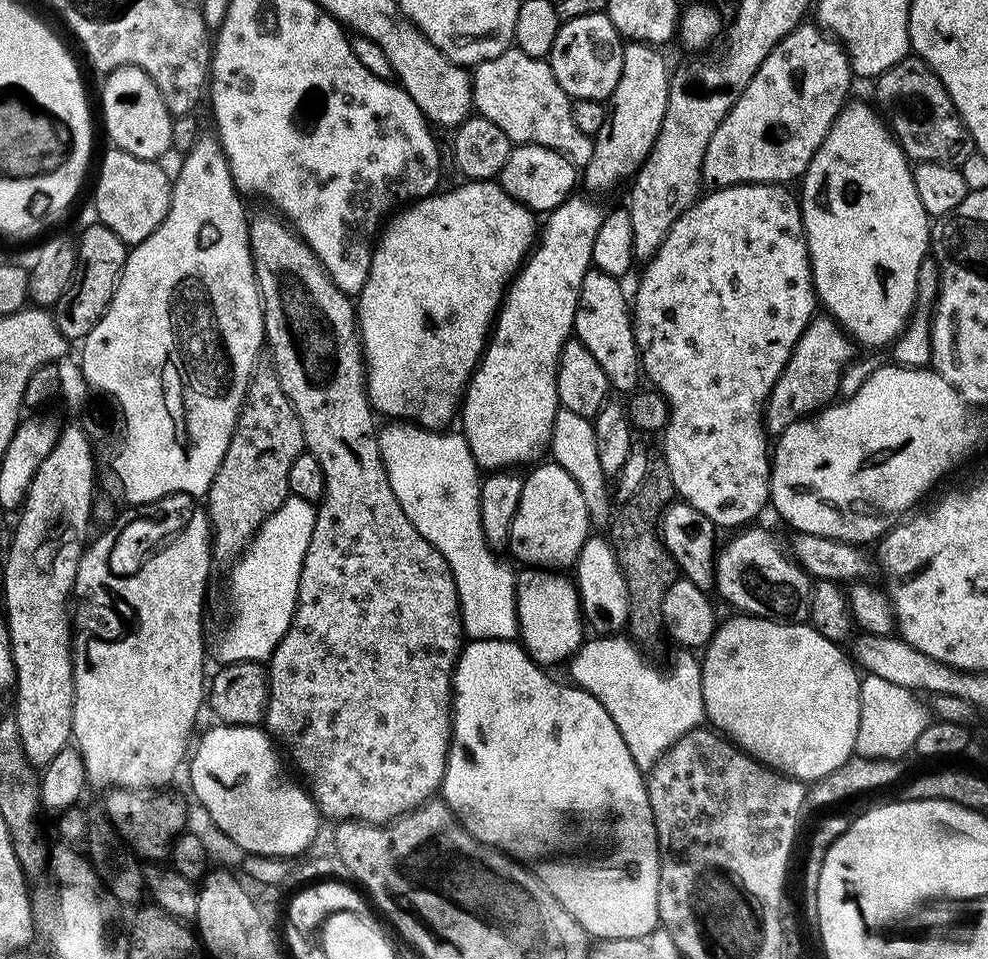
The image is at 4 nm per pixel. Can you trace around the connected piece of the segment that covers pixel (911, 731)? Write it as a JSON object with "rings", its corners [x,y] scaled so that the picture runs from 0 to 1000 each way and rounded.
{"rings":[[[877,703],[870,710],[868,764],[865,785],[881,791],[914,791],[926,781],[937,757],[943,753],[942,741],[928,731],[919,717],[907,715],[897,707]]]}

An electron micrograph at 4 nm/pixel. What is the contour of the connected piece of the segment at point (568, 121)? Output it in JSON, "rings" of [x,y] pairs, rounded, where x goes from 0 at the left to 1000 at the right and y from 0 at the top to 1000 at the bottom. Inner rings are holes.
{"rings":[[[515,52],[481,68],[477,72],[476,78],[481,116],[485,120],[491,121],[496,127],[500,127],[500,131],[504,131],[504,136],[508,136],[508,140],[512,140],[518,145],[519,151],[544,150],[556,160],[566,161],[587,177],[590,177],[597,169],[600,143],[596,139],[594,142],[587,135],[587,129],[583,126],[582,119],[579,118],[580,105],[566,89],[554,62],[537,58],[525,52]]]}

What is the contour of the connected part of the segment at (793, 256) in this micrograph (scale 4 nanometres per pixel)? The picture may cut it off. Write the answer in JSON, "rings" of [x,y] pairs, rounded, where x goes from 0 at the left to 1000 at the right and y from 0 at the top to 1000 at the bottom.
{"rings":[[[744,192],[738,196],[723,196],[716,202],[710,203],[704,212],[699,213],[696,218],[682,231],[682,236],[678,236],[678,240],[674,244],[674,248],[670,252],[670,257],[666,257],[666,261],[660,267],[659,271],[651,276],[652,285],[648,288],[648,297],[644,300],[644,313],[642,309],[642,320],[639,322],[640,333],[644,344],[644,362],[648,364],[648,382],[654,396],[657,396],[659,404],[671,413],[673,419],[676,420],[676,442],[670,448],[672,455],[672,472],[670,479],[676,486],[676,493],[680,499],[680,506],[684,508],[684,517],[691,525],[696,526],[702,532],[706,532],[711,536],[715,536],[715,540],[719,540],[719,544],[725,547],[726,552],[741,551],[740,553],[748,552],[750,548],[757,548],[762,545],[761,542],[774,529],[779,526],[779,459],[775,454],[773,444],[773,421],[777,417],[779,407],[783,403],[783,398],[787,398],[787,394],[793,390],[796,377],[800,373],[802,363],[808,357],[808,352],[814,347],[814,341],[822,334],[824,326],[828,321],[826,311],[826,301],[822,298],[822,275],[818,272],[818,249],[814,247],[814,229],[810,225],[810,214],[807,205],[798,201],[799,197],[793,192]]]}

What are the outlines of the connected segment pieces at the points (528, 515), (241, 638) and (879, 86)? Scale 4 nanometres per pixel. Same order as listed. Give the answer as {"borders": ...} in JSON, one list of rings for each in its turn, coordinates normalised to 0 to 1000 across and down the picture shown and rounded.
{"borders":[[[[551,483],[541,485],[530,499],[528,519],[515,555],[515,572],[535,591],[563,594],[582,587],[599,547],[580,498],[566,485]]],[[[298,516],[273,536],[267,546],[260,553],[259,558],[251,565],[245,579],[234,589],[235,592],[235,652],[227,659],[223,673],[219,676],[219,684],[224,693],[250,688],[270,689],[281,669],[289,661],[296,642],[300,638],[302,625],[302,607],[304,595],[310,582],[310,569],[314,569],[316,560],[316,543],[318,541],[318,526],[315,521],[307,521]]],[[[920,56],[913,59],[908,67],[901,69],[901,73],[897,73],[893,78],[886,80],[885,88],[887,88],[886,112],[893,118],[907,149],[910,150],[911,155],[915,157],[915,162],[919,164],[920,168],[959,168],[960,162],[971,152],[972,145],[977,145],[976,126],[969,119],[957,90],[953,90],[949,77],[945,77],[942,69],[936,63],[932,63],[930,58]]]]}

